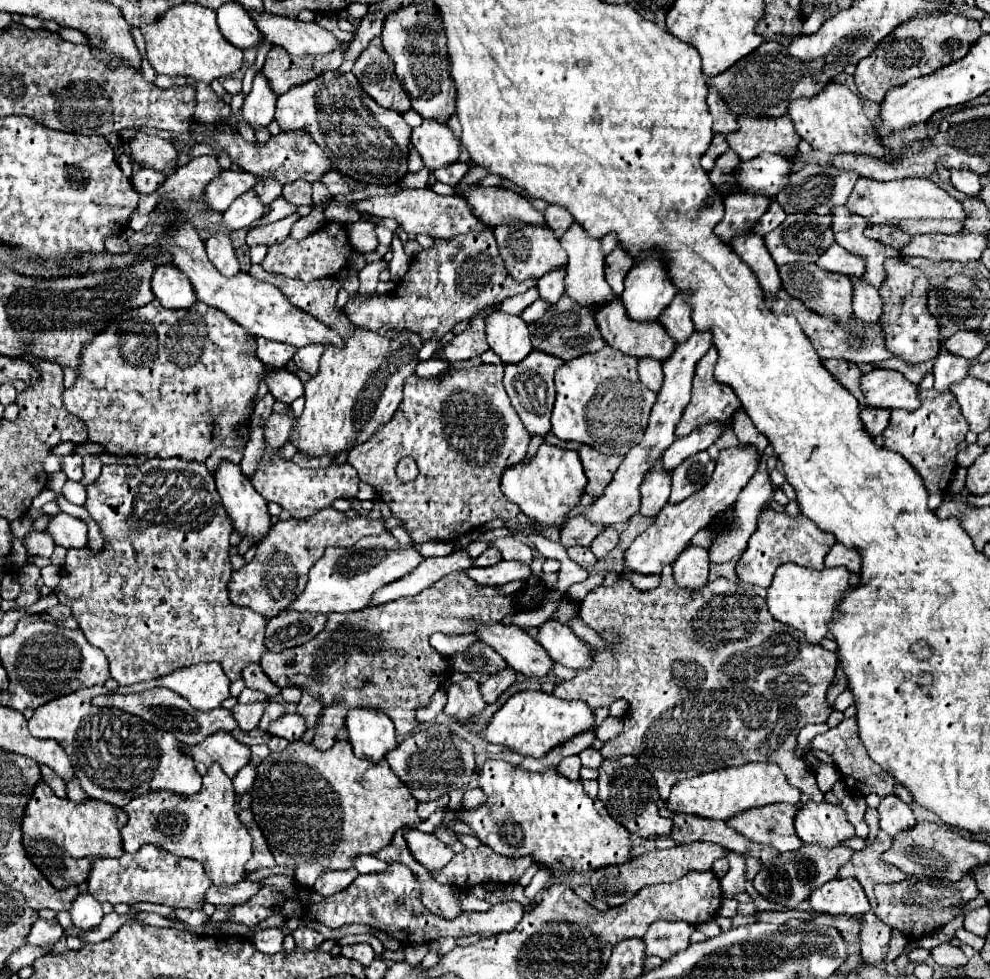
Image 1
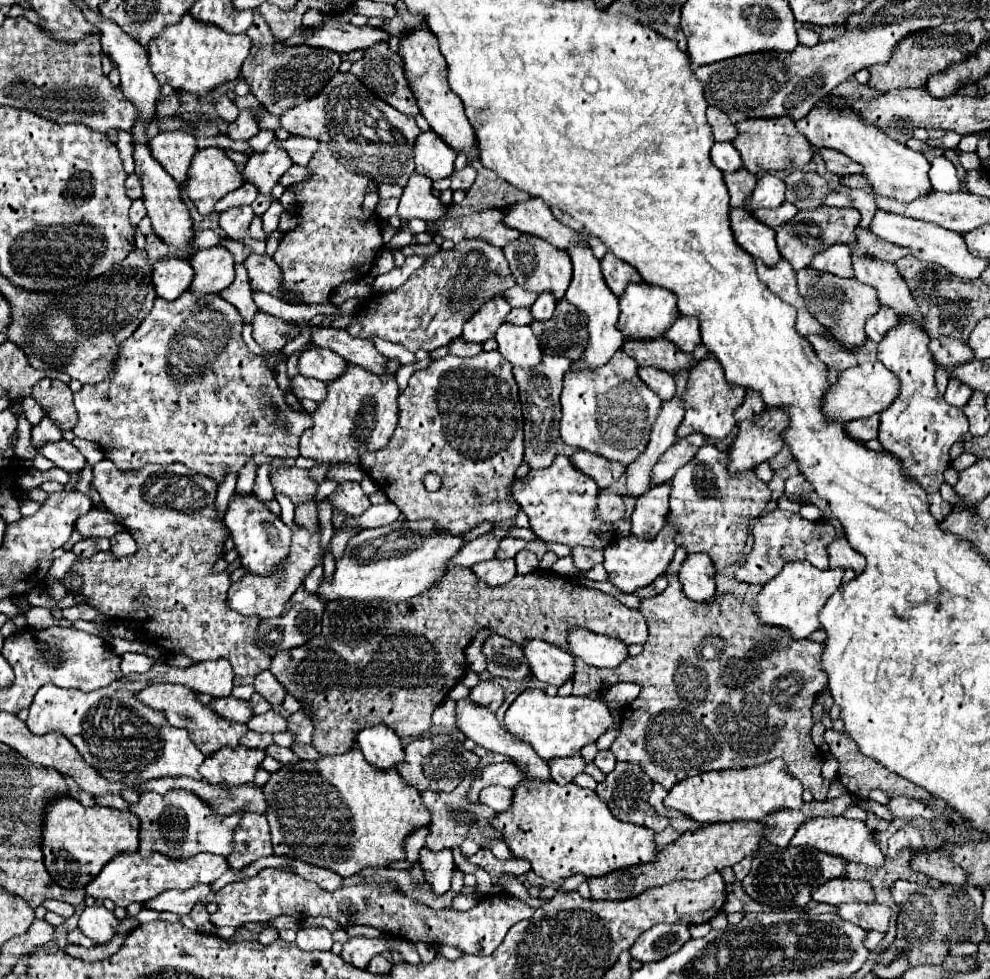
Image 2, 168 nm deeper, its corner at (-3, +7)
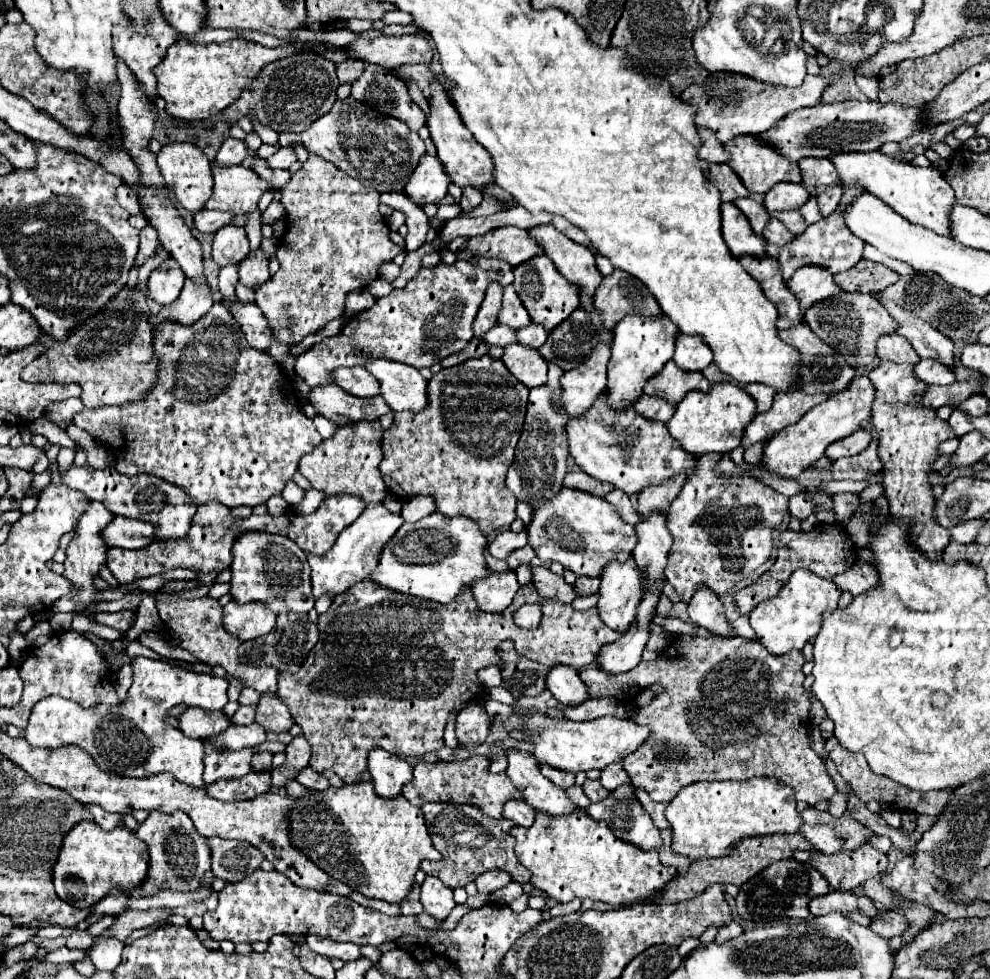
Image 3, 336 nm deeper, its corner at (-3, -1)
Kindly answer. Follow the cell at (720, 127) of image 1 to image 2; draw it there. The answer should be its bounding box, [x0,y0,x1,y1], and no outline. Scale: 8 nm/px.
[710,112,736,142]

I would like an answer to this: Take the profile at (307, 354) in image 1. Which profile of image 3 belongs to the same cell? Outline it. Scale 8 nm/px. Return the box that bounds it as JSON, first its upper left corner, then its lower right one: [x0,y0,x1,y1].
[332,366,380,398]

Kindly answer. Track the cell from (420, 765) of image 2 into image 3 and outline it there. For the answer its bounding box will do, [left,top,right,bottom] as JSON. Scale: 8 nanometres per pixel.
[402,756,522,818]

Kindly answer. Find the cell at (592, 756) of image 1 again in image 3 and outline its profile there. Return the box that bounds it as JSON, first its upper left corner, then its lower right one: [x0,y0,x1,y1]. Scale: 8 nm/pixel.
[600,762,630,792]

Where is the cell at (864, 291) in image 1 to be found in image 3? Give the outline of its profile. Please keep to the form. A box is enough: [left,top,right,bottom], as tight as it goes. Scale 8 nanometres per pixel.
[876,334,920,364]

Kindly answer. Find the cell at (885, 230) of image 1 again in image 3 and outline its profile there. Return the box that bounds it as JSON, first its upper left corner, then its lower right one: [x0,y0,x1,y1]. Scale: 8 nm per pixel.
[834,258,900,294]

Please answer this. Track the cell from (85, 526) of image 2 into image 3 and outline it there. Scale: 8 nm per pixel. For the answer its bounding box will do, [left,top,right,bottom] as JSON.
[102,516,154,548]

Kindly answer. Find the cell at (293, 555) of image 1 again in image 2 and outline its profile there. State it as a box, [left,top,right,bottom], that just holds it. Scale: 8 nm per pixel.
[228,528,320,618]

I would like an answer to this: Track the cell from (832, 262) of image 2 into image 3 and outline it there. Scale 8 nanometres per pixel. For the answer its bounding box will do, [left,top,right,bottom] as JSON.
[788,266,842,312]

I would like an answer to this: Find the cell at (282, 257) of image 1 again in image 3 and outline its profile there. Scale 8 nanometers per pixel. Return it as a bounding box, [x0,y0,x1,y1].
[256,154,400,344]

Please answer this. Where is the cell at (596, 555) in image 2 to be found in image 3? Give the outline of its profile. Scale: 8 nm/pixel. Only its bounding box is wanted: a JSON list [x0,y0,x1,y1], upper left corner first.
[576,576,600,596]

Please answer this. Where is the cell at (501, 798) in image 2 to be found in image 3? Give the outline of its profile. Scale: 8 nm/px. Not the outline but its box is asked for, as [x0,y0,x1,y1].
[502,800,534,826]

